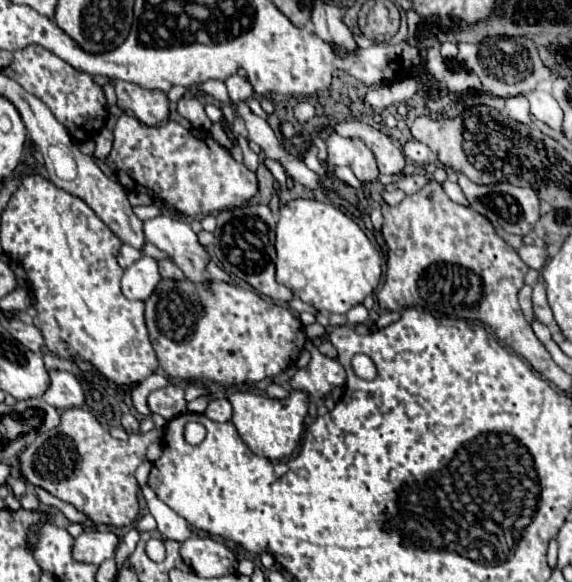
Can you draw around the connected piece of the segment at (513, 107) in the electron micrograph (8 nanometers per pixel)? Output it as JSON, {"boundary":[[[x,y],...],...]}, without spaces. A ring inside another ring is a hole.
{"boundary":[[[511,96],[505,100],[507,102],[507,112],[513,120],[519,120],[523,124],[531,124],[529,116],[529,102],[525,96]]]}

